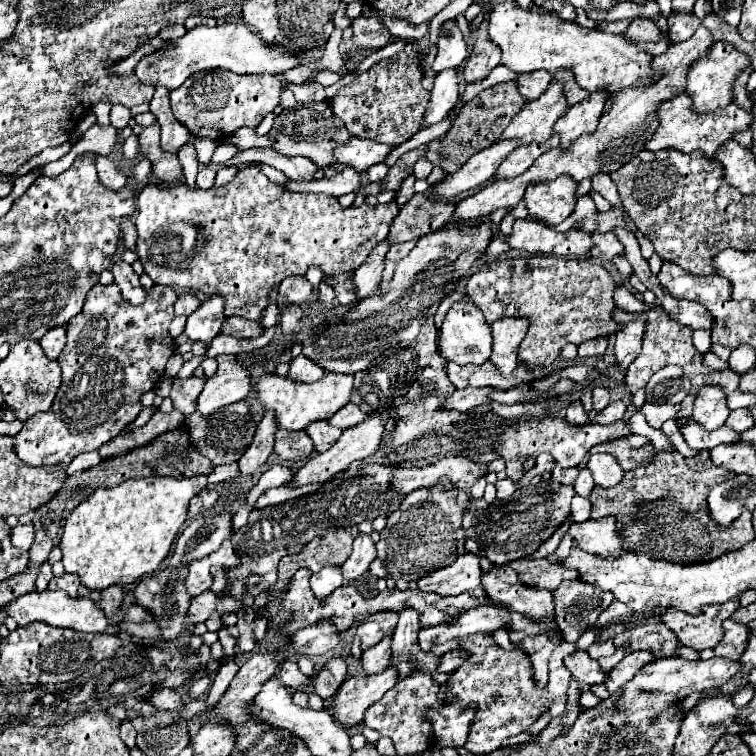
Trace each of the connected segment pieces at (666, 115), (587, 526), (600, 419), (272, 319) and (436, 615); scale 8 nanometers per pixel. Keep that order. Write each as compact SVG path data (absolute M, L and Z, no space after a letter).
M687 94L675 96L673 100L665 100L657 106L659 116L659 128L653 134L649 142L645 142L647 150L679 150L679 152L695 152L701 150L705 156L713 156L719 144L729 140L733 132L749 128L753 116L749 112L743 112L737 104L729 104L725 108L719 108L711 114L695 114L691 110L691 100Z
M605 516L601 520L587 520L587 522L573 522L569 532L563 536L557 552L551 560L563 560L569 556L571 540L579 544L585 552L601 554L601 556L619 556L621 552L621 538L617 534L617 520L613 516Z
M615 400L611 402L607 408L603 408L595 418L593 422L595 424L615 424L619 422L623 416L625 416L625 410L627 410L627 404L623 400Z
M273 287L273 289L269 293L269 305L266 308L266 311L263 313L262 317L262 326L264 329L268 329L275 325L280 318L277 309L277 297L278 297L278 288Z
M429 606L421 616L421 628L429 628L429 626L437 626L437 624L451 624L451 620L455 620L457 614L447 614L447 612L441 612L433 606Z

